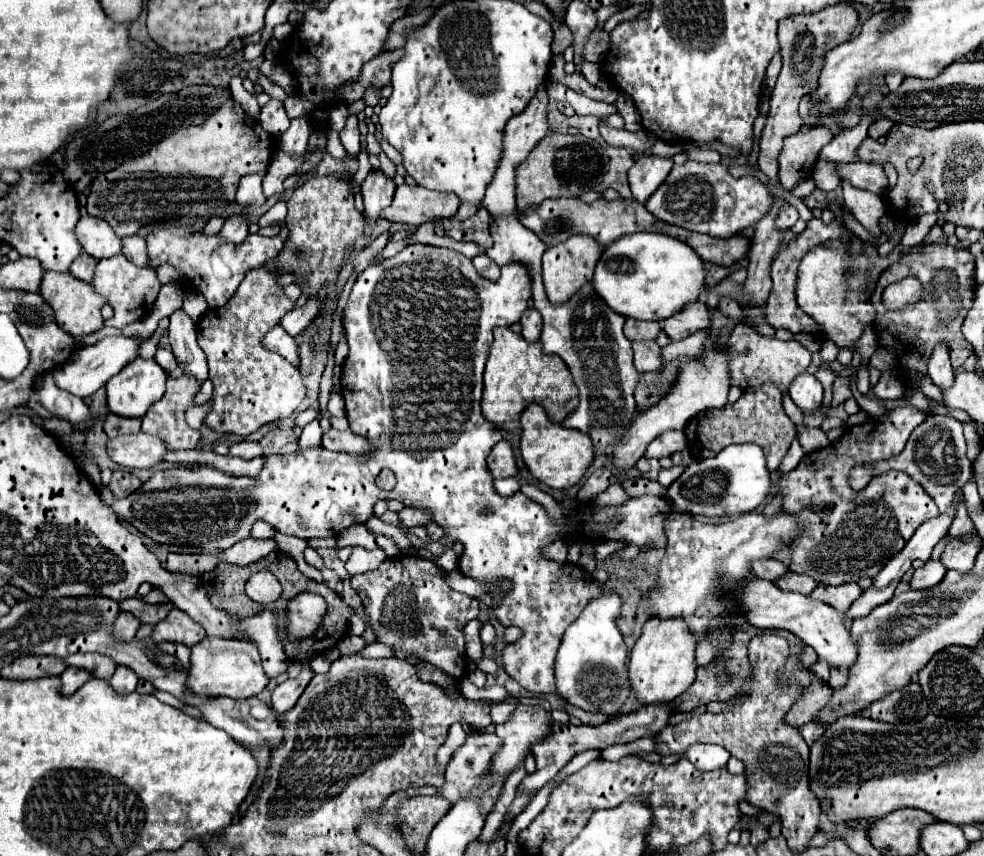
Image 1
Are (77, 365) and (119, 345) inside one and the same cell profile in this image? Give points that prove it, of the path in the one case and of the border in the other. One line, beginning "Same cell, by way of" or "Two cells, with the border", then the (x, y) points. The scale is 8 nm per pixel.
Same cell, by way of (85, 360)

